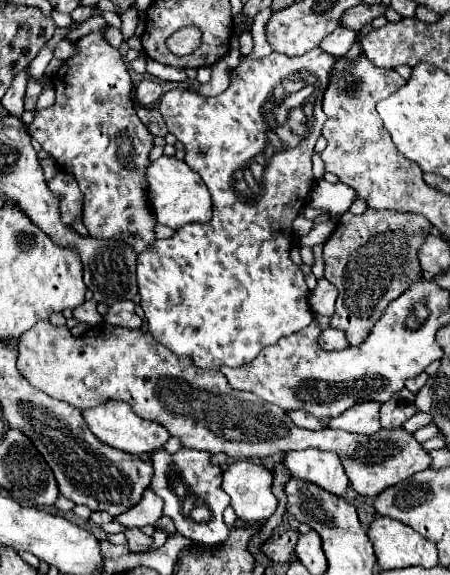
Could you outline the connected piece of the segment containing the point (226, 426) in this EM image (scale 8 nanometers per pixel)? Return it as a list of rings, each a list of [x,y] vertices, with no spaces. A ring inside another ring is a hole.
[[[51,322],[35,324],[27,330],[19,340],[19,372],[21,376],[41,392],[51,398],[65,400],[77,410],[89,410],[105,404],[107,400],[121,400],[131,406],[131,410],[151,422],[163,424],[173,436],[181,438],[181,444],[195,450],[209,450],[211,454],[223,452],[231,460],[247,460],[247,458],[267,458],[277,452],[293,452],[305,448],[331,450],[335,452],[347,472],[349,484],[361,496],[379,496],[385,488],[395,486],[415,472],[427,470],[431,466],[431,456],[421,448],[421,444],[407,430],[379,430],[371,436],[355,436],[343,430],[303,430],[295,428],[291,420],[287,420],[285,412],[279,406],[267,404],[253,396],[251,392],[233,390],[221,370],[199,372],[187,360],[187,356],[175,356],[167,352],[167,348],[159,346],[149,332],[129,330],[111,324],[97,324],[89,328],[83,336],[71,336],[67,326],[53,326]]]

